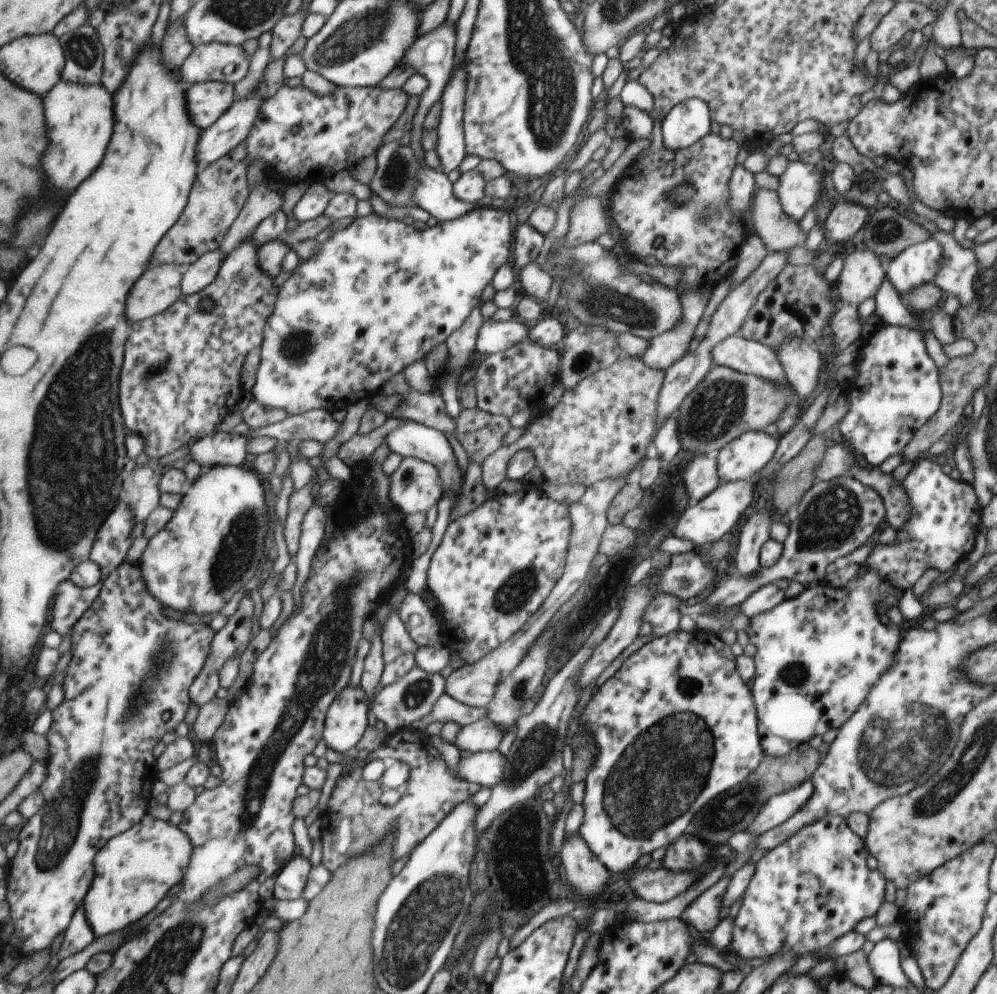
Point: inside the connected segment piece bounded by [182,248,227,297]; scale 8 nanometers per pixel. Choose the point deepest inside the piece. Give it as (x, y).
(199, 276)

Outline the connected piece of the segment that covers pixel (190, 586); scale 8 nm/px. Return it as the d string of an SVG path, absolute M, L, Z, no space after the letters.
M249 464L245 466L214 466L210 471L206 470L186 491L182 506L176 511L174 520L158 536L150 540L147 549L140 558L142 576L144 576L144 580L146 580L148 588L150 588L150 592L154 596L158 596L171 611L175 611L178 615L191 612L220 615L220 612L236 598L236 594L240 594L242 590L246 590L246 586L254 580L254 576L259 576L262 568L268 563L266 558L269 553L273 532L270 530L270 524L272 523L270 513L272 512L270 512L270 506L266 502L266 484L264 484L262 478L260 480L258 475L260 473Z

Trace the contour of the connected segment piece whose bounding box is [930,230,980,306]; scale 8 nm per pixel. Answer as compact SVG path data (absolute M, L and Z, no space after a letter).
M943 230L930 237L936 239L943 248L941 265L933 282L946 295L954 294L961 305L972 304L974 296L978 295L972 288L972 282L980 270L975 250L963 248L954 239L952 233L949 234Z

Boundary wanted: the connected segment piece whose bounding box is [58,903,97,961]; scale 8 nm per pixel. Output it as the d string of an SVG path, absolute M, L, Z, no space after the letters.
M83 903L78 908L73 922L65 934L63 944L60 950L58 950L58 958L60 961L68 960L71 956L76 956L83 950L86 950L96 940L96 933L92 928L90 920L88 920L88 912Z

